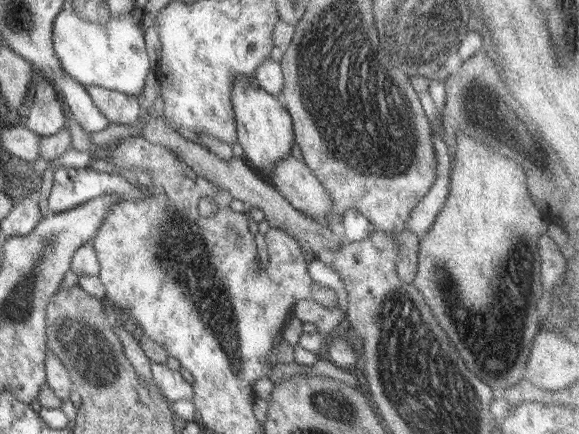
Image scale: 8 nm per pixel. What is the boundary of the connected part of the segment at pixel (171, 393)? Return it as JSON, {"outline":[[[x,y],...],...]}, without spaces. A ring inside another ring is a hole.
{"outline":[[[151,364],[153,384],[170,402],[177,400],[193,400],[195,390],[193,385],[185,381],[179,371],[172,370],[167,365]]]}

